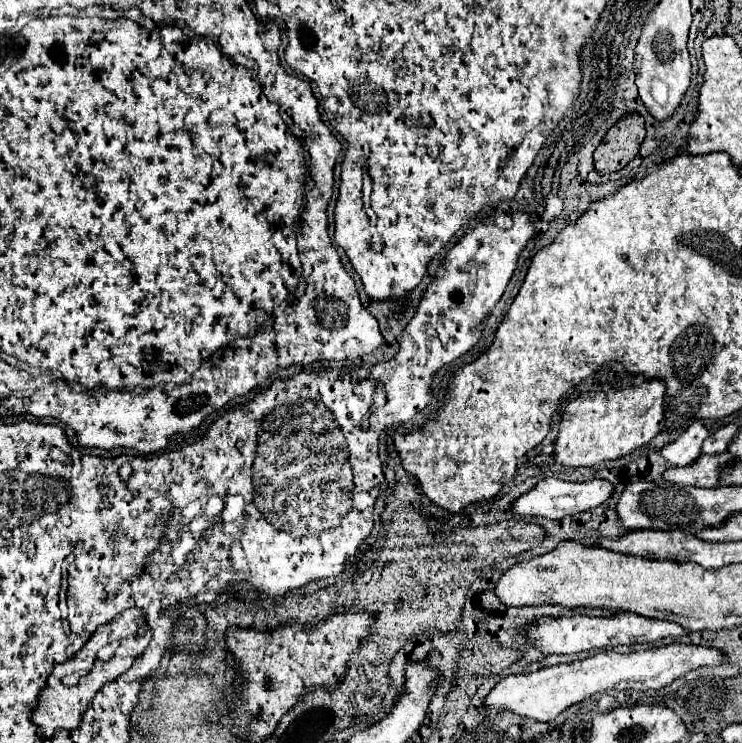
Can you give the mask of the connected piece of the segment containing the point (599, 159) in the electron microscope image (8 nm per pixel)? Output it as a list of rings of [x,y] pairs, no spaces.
[[[638,113],[624,115],[616,125],[610,127],[598,149],[594,151],[594,165],[600,173],[620,171],[630,163],[644,139],[644,119]]]

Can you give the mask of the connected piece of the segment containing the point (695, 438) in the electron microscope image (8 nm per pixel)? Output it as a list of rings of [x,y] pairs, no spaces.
[[[692,423],[682,435],[680,439],[676,439],[674,443],[666,445],[660,453],[662,457],[674,465],[674,467],[686,467],[692,465],[700,455],[702,455],[702,443],[704,439],[708,439],[712,433],[700,423]]]

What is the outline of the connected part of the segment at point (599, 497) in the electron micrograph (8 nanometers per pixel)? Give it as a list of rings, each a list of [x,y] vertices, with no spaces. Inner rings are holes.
[[[542,479],[532,491],[524,493],[512,503],[514,513],[518,515],[532,515],[532,517],[546,517],[546,519],[562,519],[566,515],[582,513],[606,503],[614,493],[614,485],[606,479],[592,479],[584,483],[570,483],[560,479]]]

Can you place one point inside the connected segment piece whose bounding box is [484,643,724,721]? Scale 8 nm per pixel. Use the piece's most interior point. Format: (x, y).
(543, 695)

